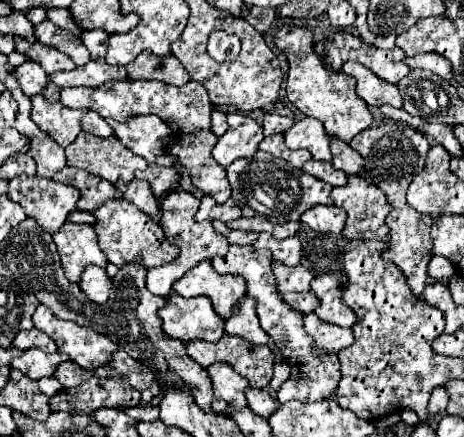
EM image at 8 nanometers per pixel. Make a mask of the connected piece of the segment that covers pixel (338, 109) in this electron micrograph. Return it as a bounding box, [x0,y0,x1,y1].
[273,24,373,142]

